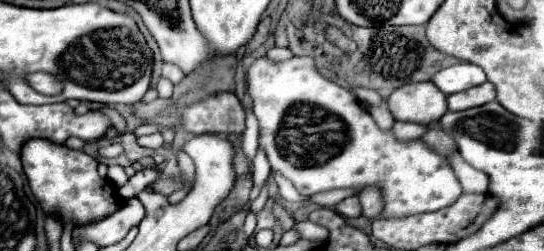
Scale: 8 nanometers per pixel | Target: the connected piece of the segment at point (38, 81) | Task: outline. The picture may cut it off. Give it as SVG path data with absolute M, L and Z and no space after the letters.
M44 72L29 74L27 82L34 90L45 95L56 95L63 89L63 82L59 78Z

